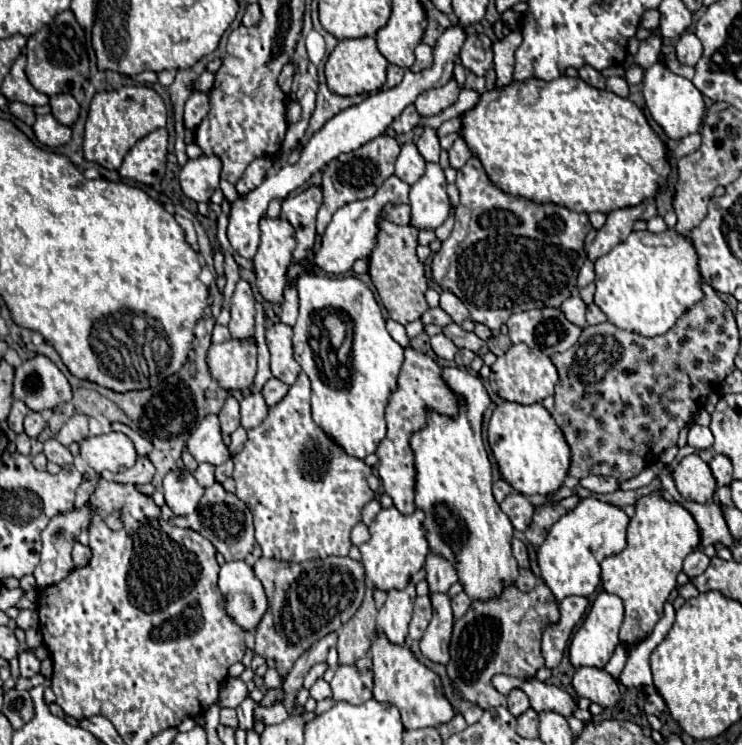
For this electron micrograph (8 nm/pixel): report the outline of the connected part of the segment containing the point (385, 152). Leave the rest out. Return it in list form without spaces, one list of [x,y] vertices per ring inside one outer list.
[[[381,134],[379,138],[357,148],[355,152],[337,156],[323,168],[323,184],[321,184],[323,204],[321,206],[337,210],[343,204],[371,198],[377,192],[377,188],[393,174],[393,164],[397,156],[399,156],[399,144],[389,134]]]

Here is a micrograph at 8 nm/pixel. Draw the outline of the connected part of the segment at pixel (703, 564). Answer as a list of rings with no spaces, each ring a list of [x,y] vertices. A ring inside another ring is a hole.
[[[697,548],[697,550],[693,550],[693,552],[685,558],[685,562],[683,562],[683,572],[685,572],[689,578],[695,578],[695,576],[703,574],[703,572],[707,570],[707,566],[709,566],[709,558],[703,554],[701,548]]]

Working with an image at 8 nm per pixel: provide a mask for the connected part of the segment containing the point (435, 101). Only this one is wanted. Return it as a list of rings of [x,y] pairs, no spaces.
[[[451,78],[445,86],[441,88],[431,88],[427,92],[421,92],[415,100],[415,106],[417,106],[417,112],[421,116],[433,116],[433,114],[439,114],[441,110],[445,110],[449,104],[453,104],[457,100],[461,92],[461,86],[457,84],[455,78]]]

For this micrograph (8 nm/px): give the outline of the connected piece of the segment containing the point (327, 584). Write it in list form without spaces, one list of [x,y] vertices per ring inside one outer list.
[[[329,556],[325,560],[309,560],[301,564],[287,564],[269,558],[259,558],[255,576],[263,582],[269,608],[255,632],[255,654],[275,660],[281,676],[279,688],[267,688],[261,706],[283,702],[283,680],[293,668],[295,660],[317,640],[329,632],[339,630],[361,606],[365,594],[363,564],[351,558]]]

